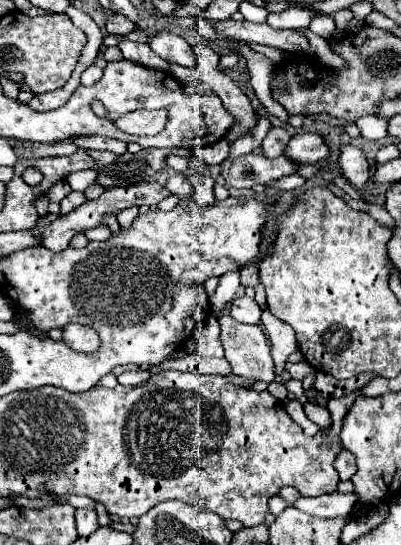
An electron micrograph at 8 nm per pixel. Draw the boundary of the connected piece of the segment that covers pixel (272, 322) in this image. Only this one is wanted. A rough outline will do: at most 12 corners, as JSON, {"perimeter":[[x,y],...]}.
{"perimeter":[[268,308],[261,322],[271,341],[275,374],[285,370],[298,343],[291,326]]}

